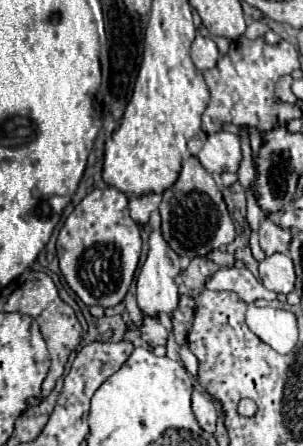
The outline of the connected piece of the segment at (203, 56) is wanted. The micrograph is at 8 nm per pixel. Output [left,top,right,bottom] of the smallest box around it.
[191,34,219,70]

